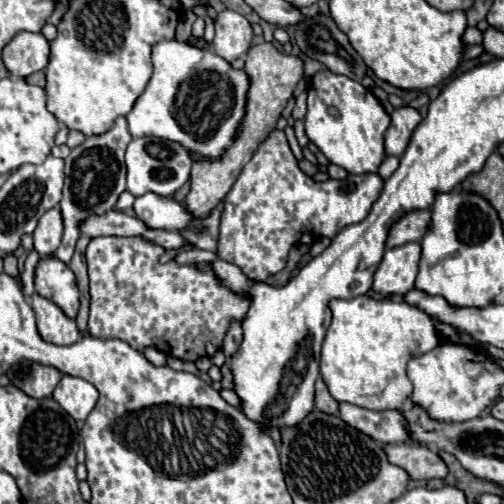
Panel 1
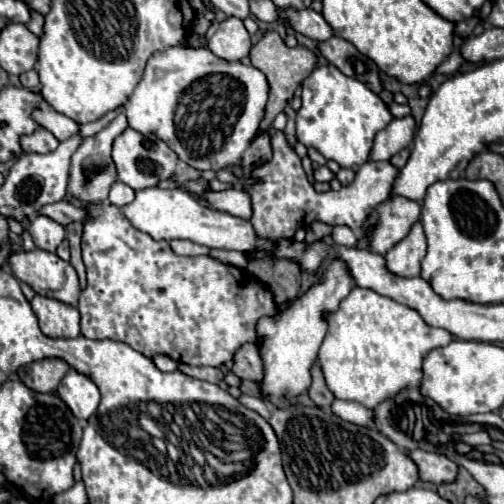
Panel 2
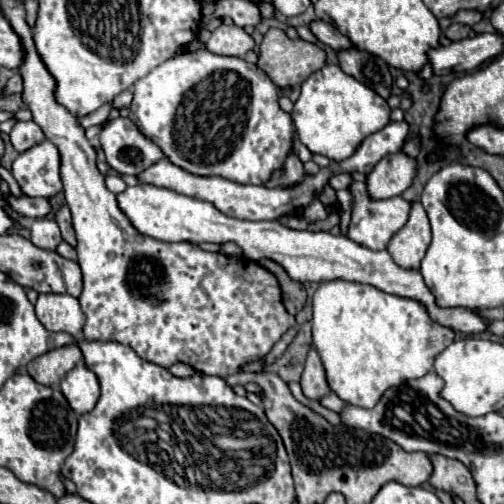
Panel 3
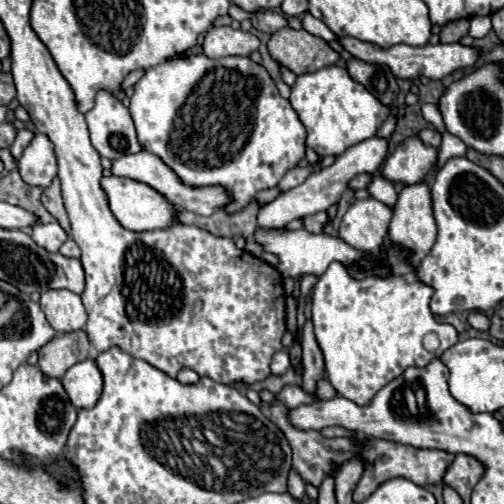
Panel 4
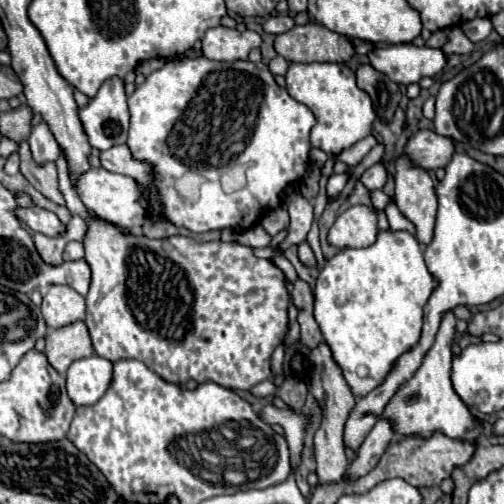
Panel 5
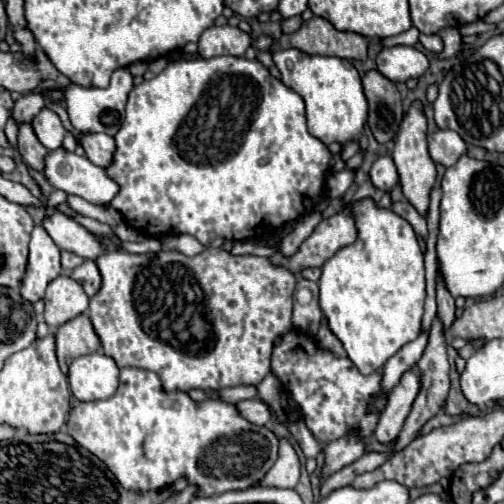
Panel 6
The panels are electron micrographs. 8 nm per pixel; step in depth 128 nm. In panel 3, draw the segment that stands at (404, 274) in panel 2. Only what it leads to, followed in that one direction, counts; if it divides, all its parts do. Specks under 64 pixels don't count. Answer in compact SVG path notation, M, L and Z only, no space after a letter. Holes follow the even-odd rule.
M412 202L412 212L406 226L394 234L388 252L394 262L408 270L420 270L420 262L430 244L430 222L420 202Z

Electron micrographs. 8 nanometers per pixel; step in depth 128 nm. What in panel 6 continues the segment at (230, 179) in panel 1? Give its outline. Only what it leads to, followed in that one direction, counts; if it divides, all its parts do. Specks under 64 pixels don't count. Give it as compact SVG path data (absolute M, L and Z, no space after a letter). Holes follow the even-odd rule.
M312 18L294 34L282 34L278 40L282 50L296 48L308 56L338 56L344 60L364 60L368 40L360 34L338 32L328 20Z

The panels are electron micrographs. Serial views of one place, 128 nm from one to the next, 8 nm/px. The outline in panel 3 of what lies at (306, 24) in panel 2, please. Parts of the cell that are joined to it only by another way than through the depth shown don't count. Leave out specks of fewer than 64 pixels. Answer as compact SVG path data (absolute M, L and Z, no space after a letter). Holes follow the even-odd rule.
M312 20L312 22L310 22L310 30L312 30L312 34L314 34L320 42L328 44L328 46L334 48L334 50L352 48L352 42L350 42L346 36L342 36L334 26L330 26L330 24L322 22L322 20Z

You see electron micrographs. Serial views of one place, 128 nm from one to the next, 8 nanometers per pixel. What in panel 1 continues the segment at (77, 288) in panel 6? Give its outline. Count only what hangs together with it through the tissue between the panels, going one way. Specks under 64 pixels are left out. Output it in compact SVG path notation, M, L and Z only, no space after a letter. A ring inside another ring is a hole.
M32 294L30 298L32 310L38 320L38 332L44 342L68 346L80 340L80 332L76 328L76 322L68 318L54 302L48 298L42 298L40 294Z

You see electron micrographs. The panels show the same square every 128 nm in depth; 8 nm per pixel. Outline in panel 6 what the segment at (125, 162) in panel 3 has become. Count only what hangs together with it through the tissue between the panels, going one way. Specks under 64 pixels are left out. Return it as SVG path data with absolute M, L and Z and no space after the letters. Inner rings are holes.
M128 68L116 70L110 78L110 86L104 90L70 84L66 88L66 110L68 110L72 126L78 132L96 132L96 134L104 132L108 136L116 136L116 132L120 130L120 124L124 122L124 106L126 106L130 90L132 90L132 76Z

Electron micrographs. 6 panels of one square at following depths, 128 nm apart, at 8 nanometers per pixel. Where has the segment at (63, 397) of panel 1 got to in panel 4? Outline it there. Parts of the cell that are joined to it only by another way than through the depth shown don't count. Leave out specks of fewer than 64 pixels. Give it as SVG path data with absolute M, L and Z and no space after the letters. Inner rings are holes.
M84 360L74 364L62 378L62 386L70 402L82 410L92 408L102 394L102 374L94 360Z

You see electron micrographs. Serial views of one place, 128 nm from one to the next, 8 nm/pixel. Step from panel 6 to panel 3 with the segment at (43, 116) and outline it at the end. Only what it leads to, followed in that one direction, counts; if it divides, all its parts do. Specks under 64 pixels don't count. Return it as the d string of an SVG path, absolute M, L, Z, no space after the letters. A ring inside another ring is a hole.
M42 142L22 152L12 164L12 176L24 196L52 198L62 192L60 152L52 142Z

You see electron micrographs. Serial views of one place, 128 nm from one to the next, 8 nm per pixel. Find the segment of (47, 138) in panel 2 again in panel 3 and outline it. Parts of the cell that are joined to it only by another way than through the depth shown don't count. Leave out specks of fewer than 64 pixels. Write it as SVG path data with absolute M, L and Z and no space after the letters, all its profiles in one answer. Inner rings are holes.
M16 122L16 126L10 132L10 140L18 152L26 152L28 148L44 142L46 136L36 122Z

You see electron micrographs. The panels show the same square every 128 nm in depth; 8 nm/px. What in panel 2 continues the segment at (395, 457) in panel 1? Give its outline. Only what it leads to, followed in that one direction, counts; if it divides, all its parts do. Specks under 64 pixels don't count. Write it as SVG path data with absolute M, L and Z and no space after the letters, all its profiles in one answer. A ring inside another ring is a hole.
M416 448L416 452L406 452L406 454L418 466L420 480L442 484L442 482L452 482L456 478L458 466L442 454L426 452L426 450L420 450L420 448Z

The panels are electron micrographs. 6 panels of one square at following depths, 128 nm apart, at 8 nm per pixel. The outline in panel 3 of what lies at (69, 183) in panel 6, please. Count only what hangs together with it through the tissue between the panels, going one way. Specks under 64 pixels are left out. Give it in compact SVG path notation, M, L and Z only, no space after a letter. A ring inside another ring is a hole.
M140 184L130 186L126 192L118 194L118 206L122 212L130 218L132 226L146 236L152 236L162 242L214 242L214 244L226 244L234 242L242 248L244 258L248 260L262 260L270 258L278 262L292 280L298 282L332 282L332 280L348 280L358 284L370 284L376 286L382 292L388 292L392 296L418 300L428 310L430 318L446 328L452 328L454 332L462 332L468 336L486 332L490 322L480 316L478 312L470 308L440 308L436 304L436 298L424 284L424 278L418 270L406 270L394 264L392 256L386 250L374 252L370 248L364 248L356 242L352 242L346 236L332 236L328 232L308 232L308 230L292 230L278 220L270 222L250 222L240 220L232 216L224 216L222 212L216 212L212 204L202 200L192 200L190 196L180 196L178 192L172 192L168 188L156 188L152 184Z

